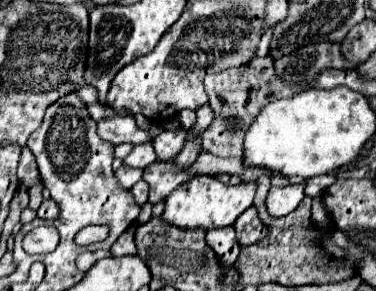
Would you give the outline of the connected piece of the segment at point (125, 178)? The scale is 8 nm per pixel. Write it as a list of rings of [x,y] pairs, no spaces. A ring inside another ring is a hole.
[[[122,165],[114,175],[116,175],[116,179],[118,179],[126,189],[130,189],[136,181],[142,179],[142,169],[134,169],[134,167]]]

